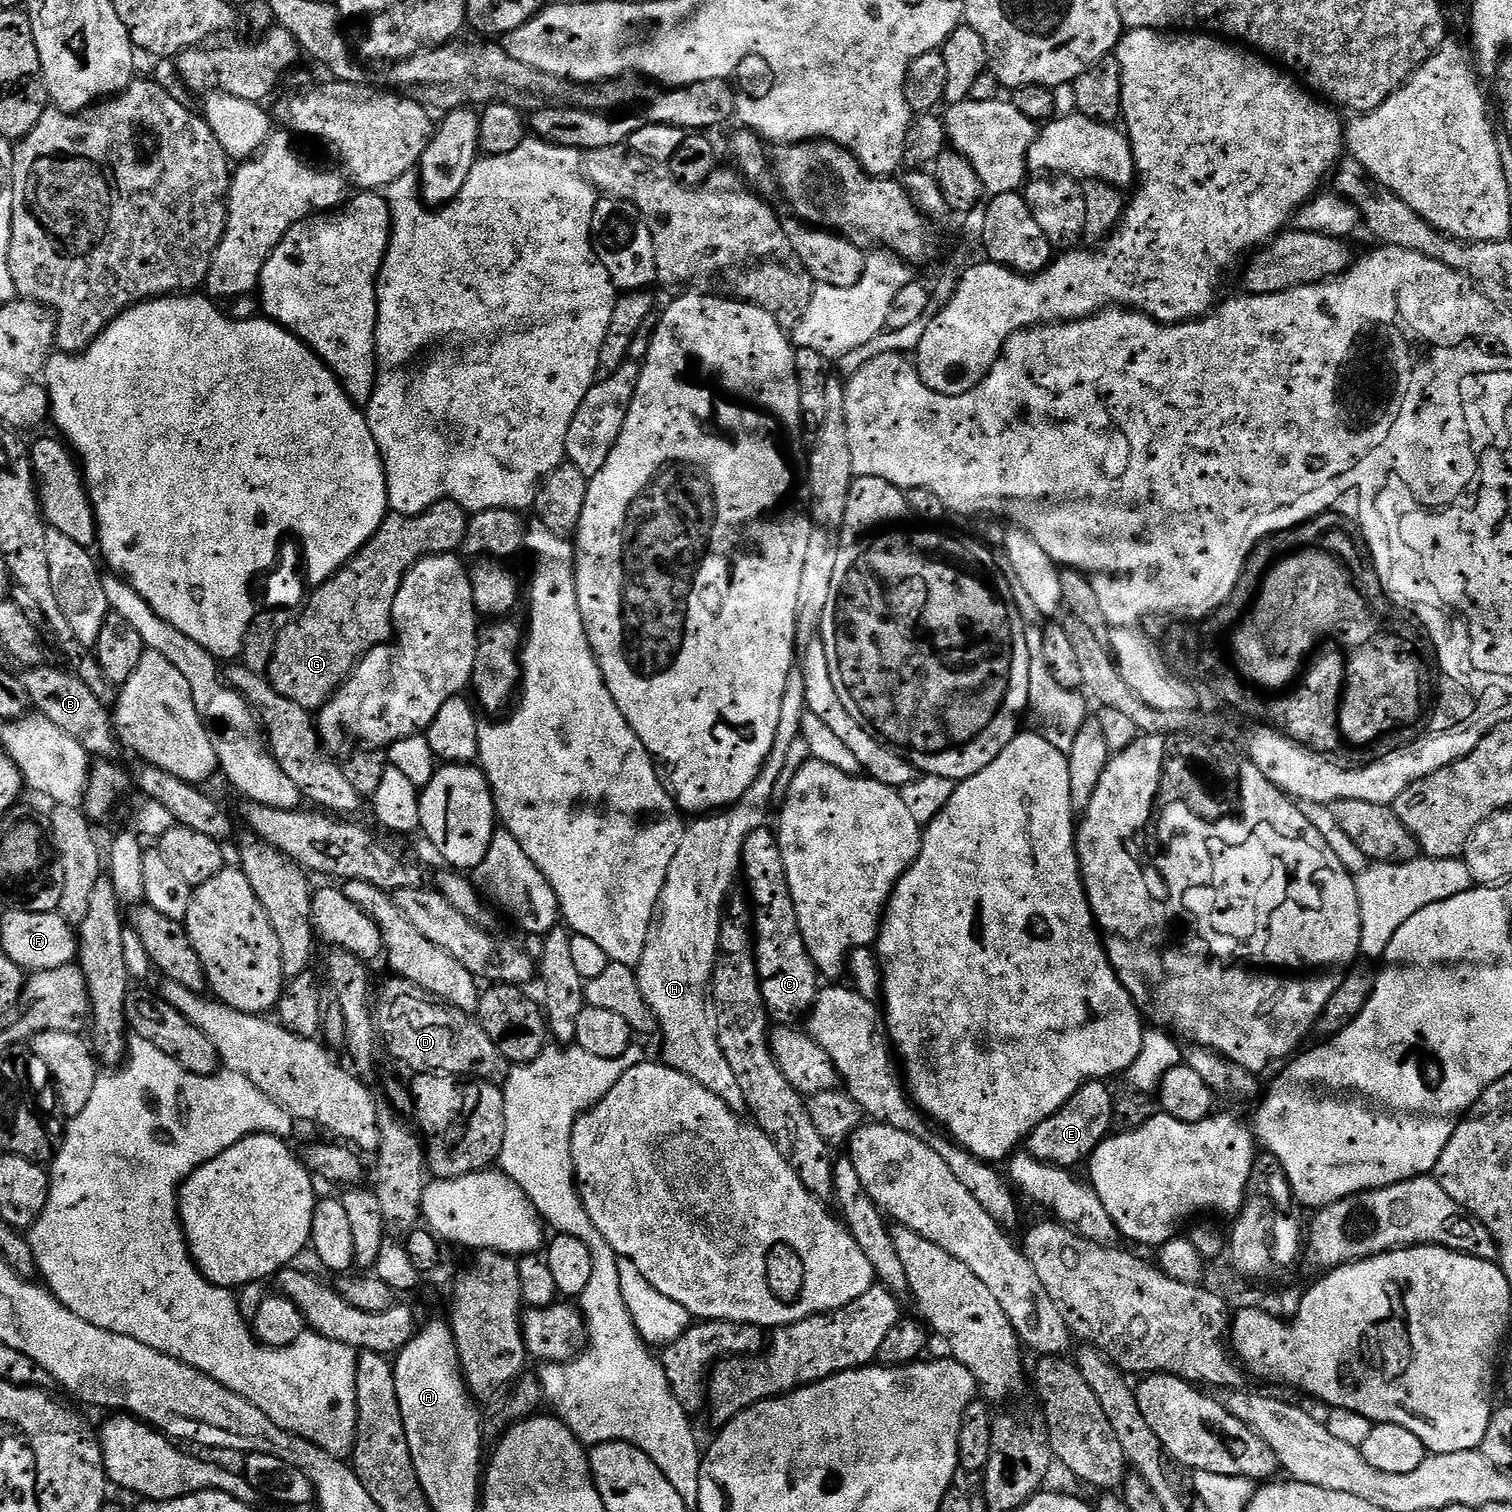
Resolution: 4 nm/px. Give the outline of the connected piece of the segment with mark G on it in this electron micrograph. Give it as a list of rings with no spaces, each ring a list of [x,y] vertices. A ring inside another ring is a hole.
[[[452,500],[438,502],[417,516],[390,514],[385,518],[382,526],[378,526],[374,538],[370,538],[370,542],[366,542],[359,554],[348,561],[339,572],[319,585],[313,591],[316,592],[313,596],[312,593],[309,595],[299,615],[282,630],[266,673],[274,690],[282,698],[290,698],[290,702],[297,703],[309,712],[323,708],[332,693],[352,675],[356,665],[368,651],[393,639],[394,598],[398,598],[398,590],[402,590],[402,582],[408,571],[430,554],[459,553],[468,537],[469,519],[469,513]]]

